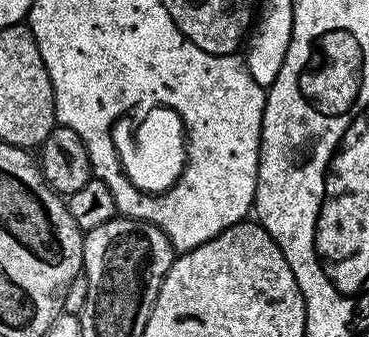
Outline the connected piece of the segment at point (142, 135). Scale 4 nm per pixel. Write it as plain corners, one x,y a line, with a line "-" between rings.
153,104
148,109
134,130
129,120
113,125
113,148
126,176
141,192
157,195
171,189
185,170
185,125
170,106

